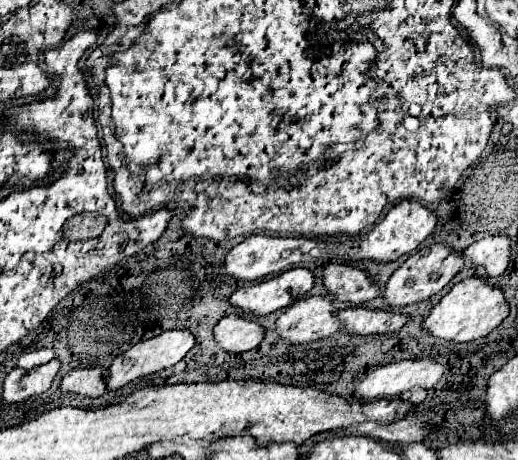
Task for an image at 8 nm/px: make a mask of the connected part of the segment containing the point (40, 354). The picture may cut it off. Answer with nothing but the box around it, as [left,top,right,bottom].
[17,348,55,370]

